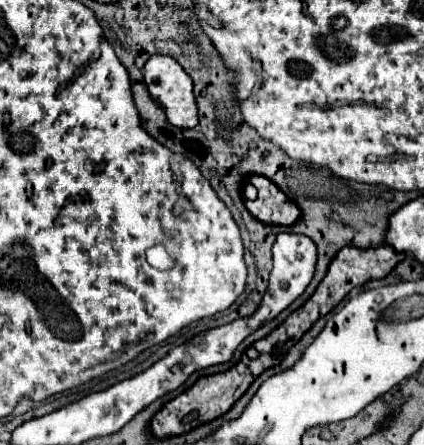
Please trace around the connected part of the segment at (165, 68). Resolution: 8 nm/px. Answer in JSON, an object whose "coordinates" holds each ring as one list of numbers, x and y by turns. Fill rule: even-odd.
{"coordinates":[[152,55,144,65,144,81,150,91,150,97,166,111,168,123,172,123,174,127,182,127,182,129,192,129,198,125,198,111,196,111,196,101,192,93,192,79,172,57]]}

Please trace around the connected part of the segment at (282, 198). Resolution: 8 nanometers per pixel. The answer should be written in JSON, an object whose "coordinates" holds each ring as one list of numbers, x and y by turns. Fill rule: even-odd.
{"coordinates":[[250,175,248,179,258,189,258,199,244,201,250,215,266,225,292,225,300,211,298,207,266,177]]}

